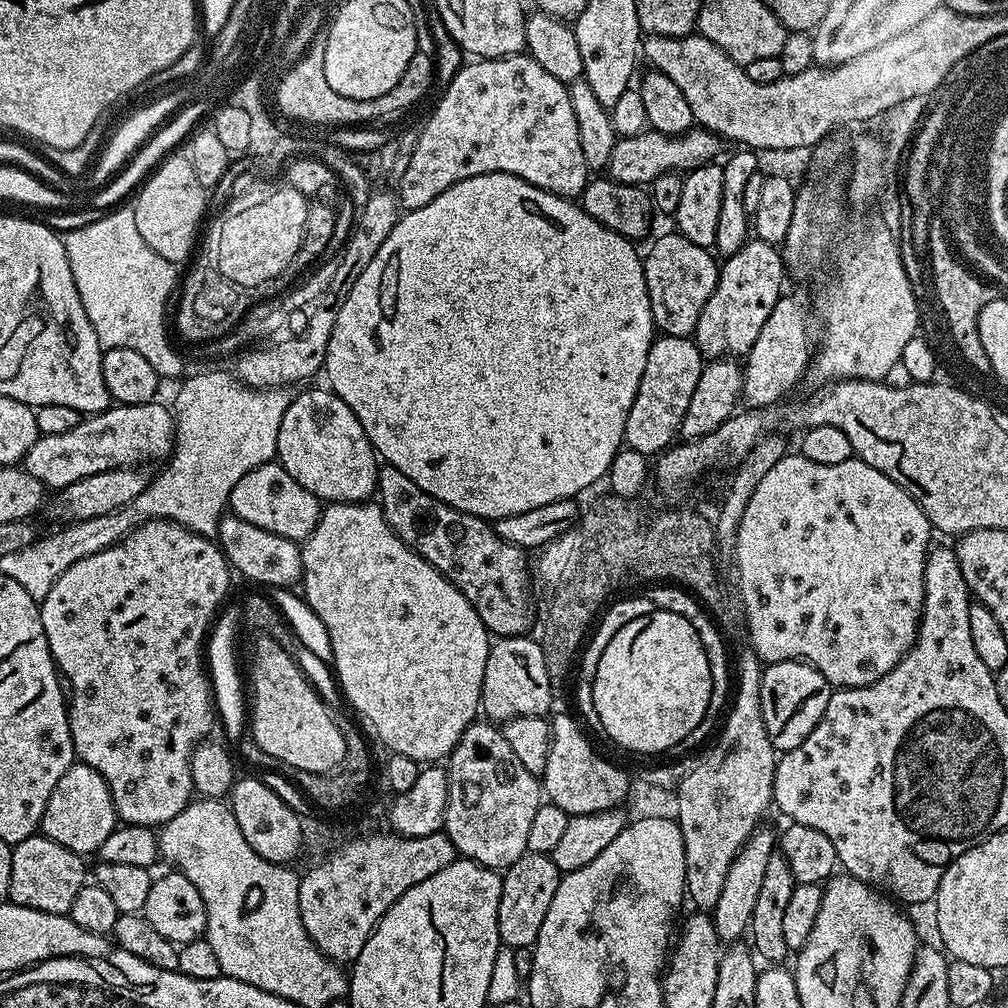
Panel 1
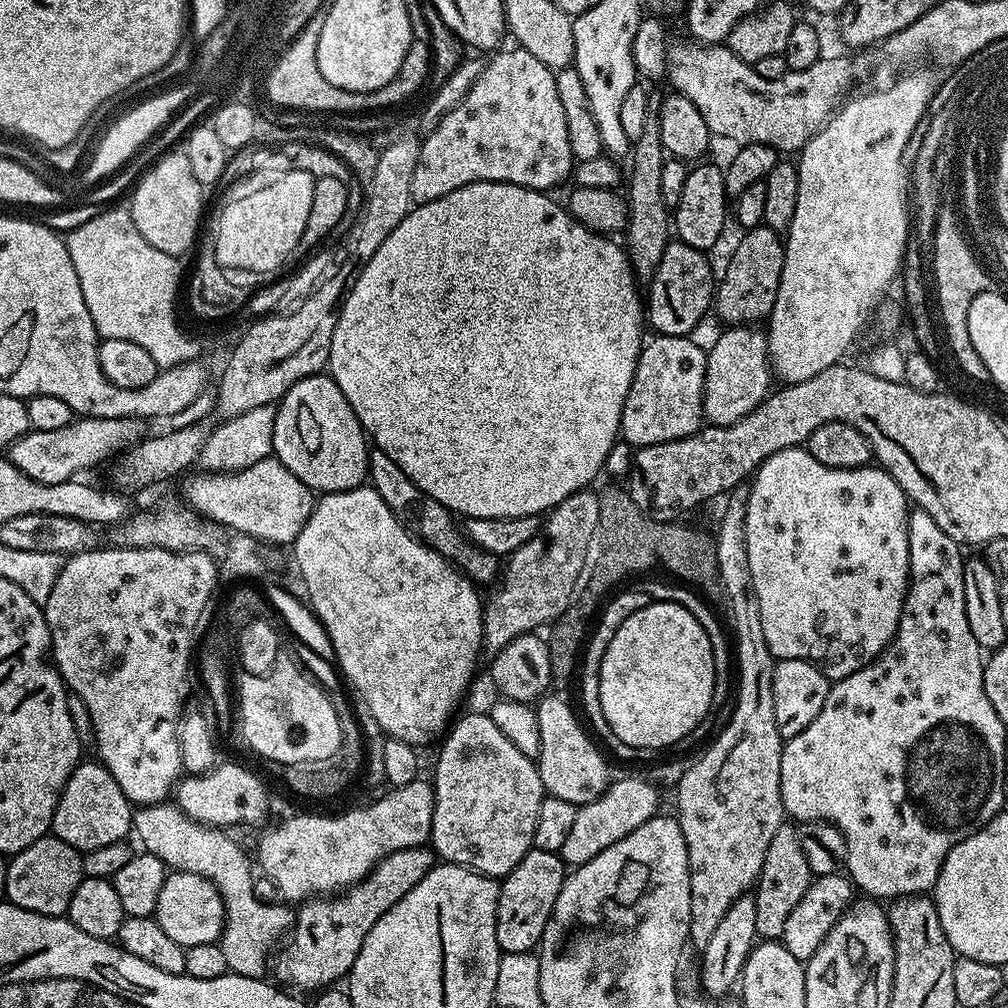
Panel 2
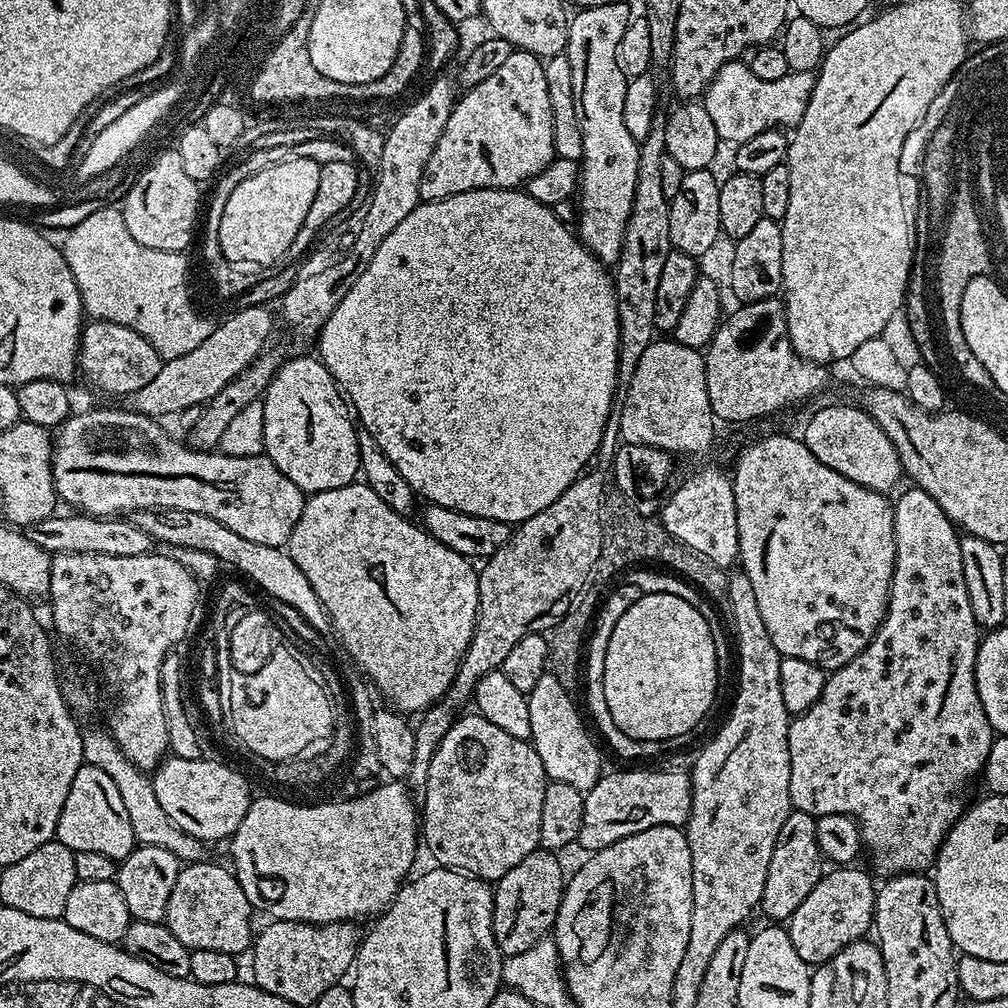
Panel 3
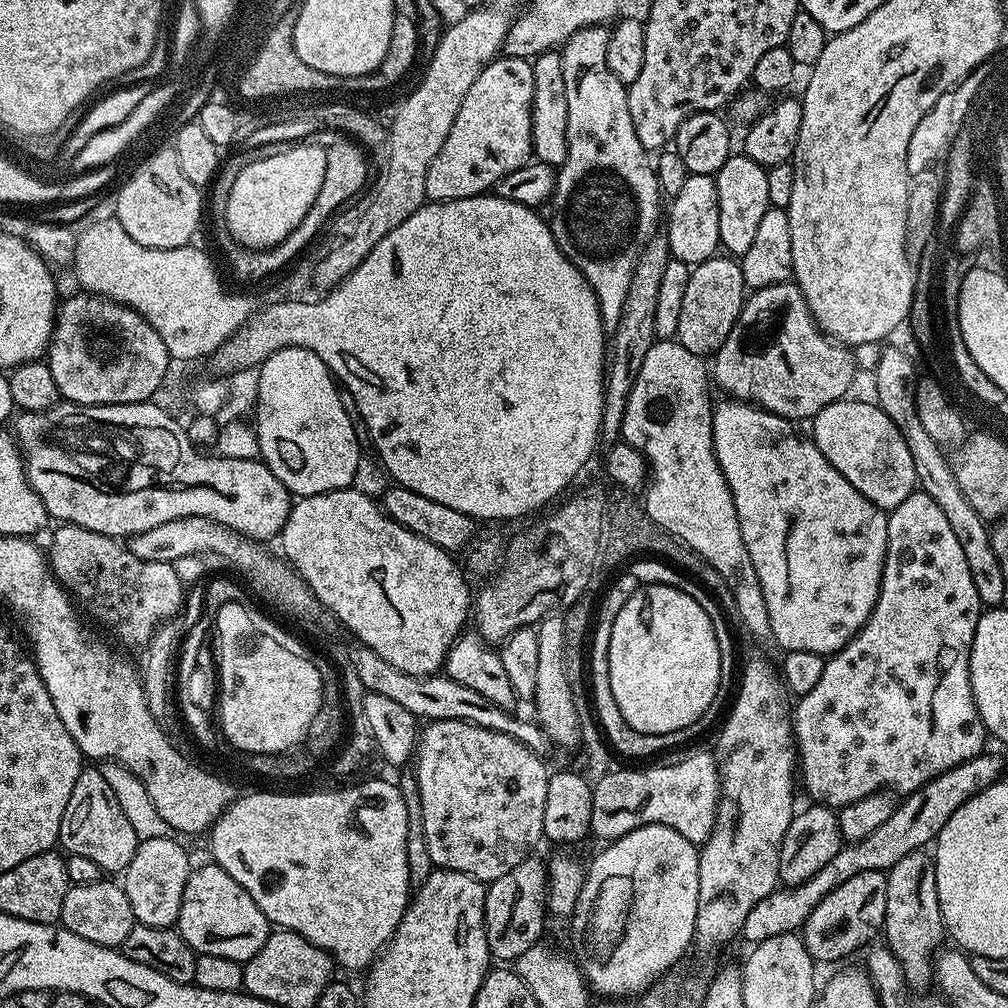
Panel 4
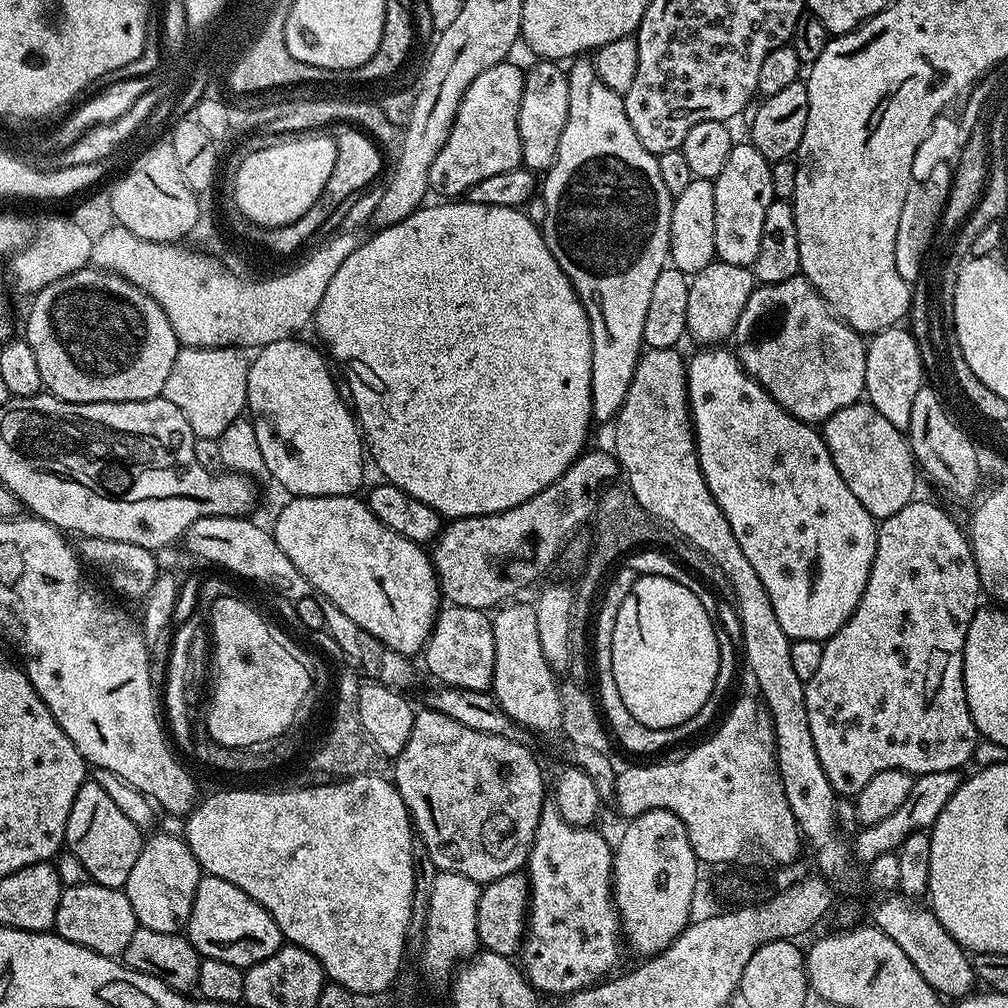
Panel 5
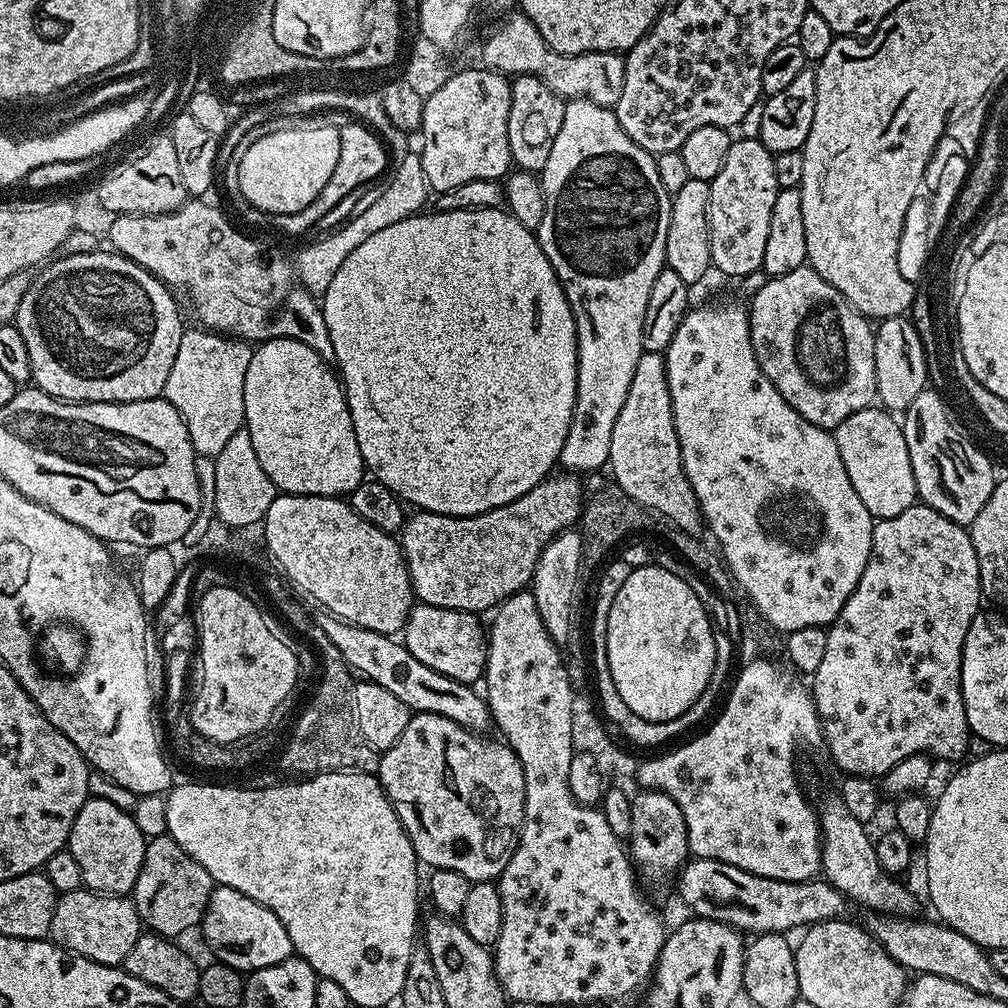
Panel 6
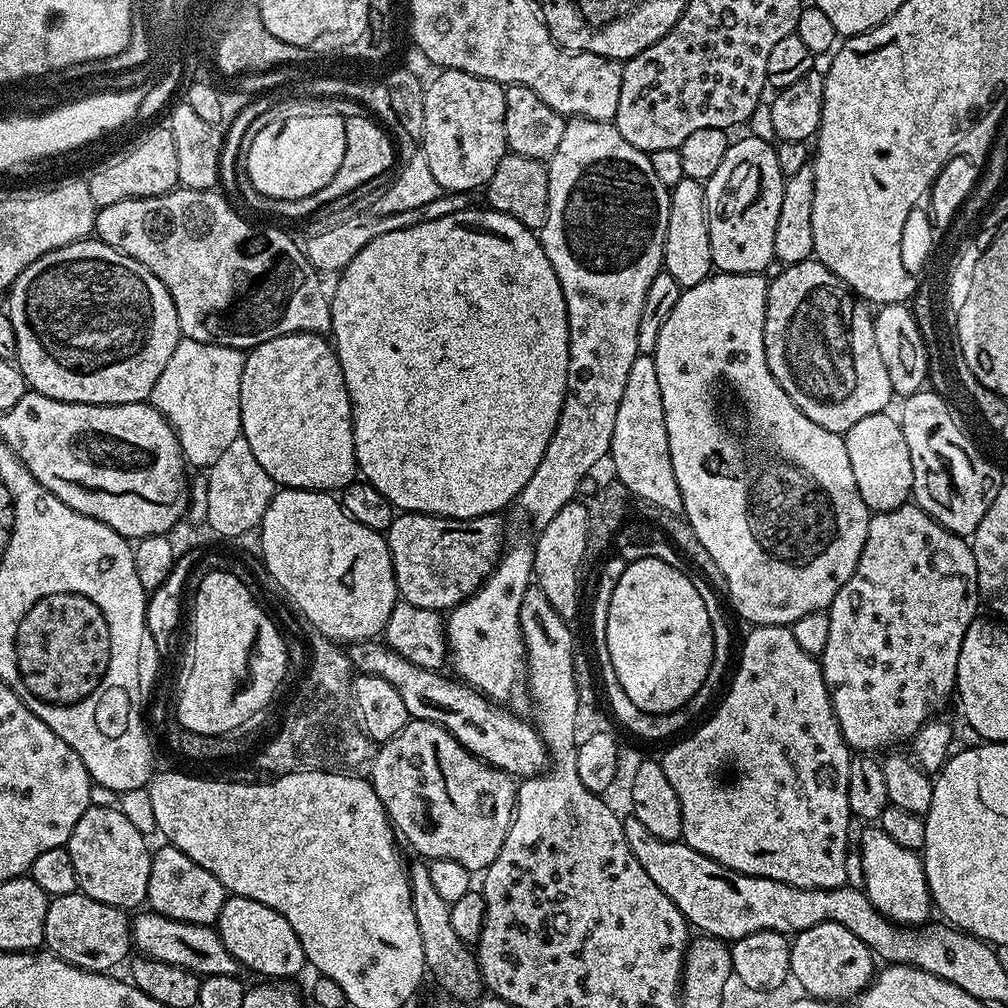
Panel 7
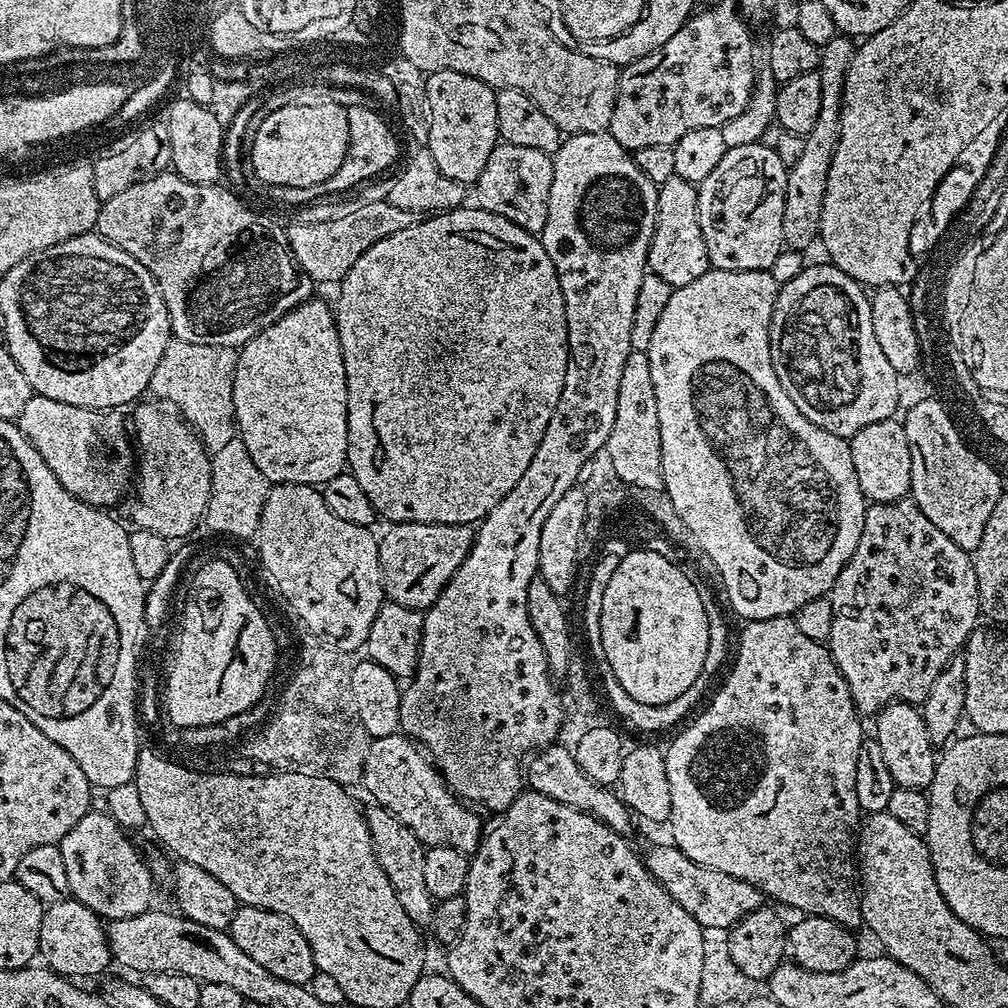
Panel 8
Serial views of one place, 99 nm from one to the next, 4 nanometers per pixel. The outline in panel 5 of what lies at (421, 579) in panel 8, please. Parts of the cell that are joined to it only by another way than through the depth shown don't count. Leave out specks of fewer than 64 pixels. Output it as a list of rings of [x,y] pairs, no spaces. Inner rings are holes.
[[[585,450],[577,460],[566,469],[546,490],[538,490],[534,498],[522,502],[505,512],[495,512],[485,516],[462,516],[452,518],[441,527],[430,548],[432,569],[440,583],[440,595],[449,605],[457,604],[467,608],[495,609],[511,601],[523,588],[528,588],[555,560],[556,554],[577,532],[580,526],[580,508],[586,514],[591,513],[600,499],[606,482],[617,479],[618,465],[615,455],[608,452]]]

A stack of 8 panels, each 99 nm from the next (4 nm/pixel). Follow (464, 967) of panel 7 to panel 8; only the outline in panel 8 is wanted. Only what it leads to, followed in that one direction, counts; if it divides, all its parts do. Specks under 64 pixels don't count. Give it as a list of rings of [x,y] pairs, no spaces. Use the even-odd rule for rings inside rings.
[[[379,806],[371,807],[365,807],[363,814],[368,823],[378,866],[382,866],[386,878],[390,878],[390,886],[394,886],[394,894],[402,905],[402,910],[406,910],[406,918],[410,918],[410,922],[414,922],[417,928],[427,929],[432,923],[434,901],[430,890],[426,890],[426,846],[414,834],[414,830],[394,818],[390,810]]]

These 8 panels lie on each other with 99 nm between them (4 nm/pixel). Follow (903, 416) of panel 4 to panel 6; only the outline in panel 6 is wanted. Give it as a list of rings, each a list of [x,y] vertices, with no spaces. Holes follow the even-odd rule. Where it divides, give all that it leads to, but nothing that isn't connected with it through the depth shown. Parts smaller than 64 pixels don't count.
[[[892,316],[879,321],[875,329],[874,370],[876,371],[876,400],[893,414],[907,412],[910,402],[925,391],[929,383],[926,358],[918,330],[911,319],[904,316]]]

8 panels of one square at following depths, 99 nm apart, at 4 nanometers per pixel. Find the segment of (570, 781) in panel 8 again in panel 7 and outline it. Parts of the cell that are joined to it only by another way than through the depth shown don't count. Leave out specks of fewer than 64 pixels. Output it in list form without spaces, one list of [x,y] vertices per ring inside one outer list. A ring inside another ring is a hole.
[[[374,638],[357,641],[349,647],[348,653],[359,673],[384,678],[398,690],[411,719],[442,725],[470,755],[477,756],[484,763],[501,768],[513,778],[539,776],[549,767],[548,747],[535,727],[528,726],[524,732],[523,715],[497,704],[495,700],[489,700],[463,681],[448,680],[439,671],[414,666],[383,641]]]

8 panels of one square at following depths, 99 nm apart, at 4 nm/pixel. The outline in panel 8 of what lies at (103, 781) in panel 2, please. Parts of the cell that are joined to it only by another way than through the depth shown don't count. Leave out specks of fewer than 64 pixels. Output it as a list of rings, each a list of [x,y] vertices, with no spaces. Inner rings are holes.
[[[89,811],[79,822],[72,827],[65,836],[60,840],[60,853],[62,854],[62,863],[66,865],[66,878],[70,878],[70,890],[72,891],[71,899],[82,902],[90,910],[94,910],[96,915],[103,918],[105,921],[121,920],[122,918],[134,918],[134,914],[142,914],[149,911],[153,907],[152,904],[152,872],[146,865],[140,861],[140,852],[134,845],[128,841],[129,833],[120,827],[119,822],[112,817],[108,812],[93,812]]]

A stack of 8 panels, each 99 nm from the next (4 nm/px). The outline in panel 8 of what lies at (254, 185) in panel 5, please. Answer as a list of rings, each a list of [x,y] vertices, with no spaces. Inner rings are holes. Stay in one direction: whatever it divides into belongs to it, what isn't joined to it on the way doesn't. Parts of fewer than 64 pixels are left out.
[[[324,103],[317,107],[286,105],[275,110],[258,129],[252,142],[250,161],[262,184],[305,188],[326,182],[342,166],[348,153],[347,108]]]

